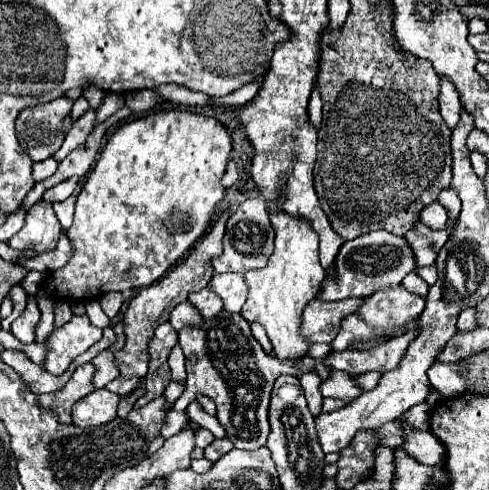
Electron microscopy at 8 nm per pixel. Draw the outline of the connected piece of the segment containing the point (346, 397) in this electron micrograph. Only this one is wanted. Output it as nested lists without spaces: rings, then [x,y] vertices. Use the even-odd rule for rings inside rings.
[[[335,371],[335,373],[331,373],[331,377],[327,381],[321,383],[321,393],[323,393],[323,397],[335,397],[345,403],[351,403],[363,393],[363,389],[355,383],[355,379],[351,375],[347,375],[343,371]]]

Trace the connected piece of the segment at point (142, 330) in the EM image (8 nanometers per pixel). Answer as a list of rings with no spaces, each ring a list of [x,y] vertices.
[[[223,211],[209,227],[207,231],[203,233],[203,237],[193,245],[191,253],[181,261],[177,263],[171,271],[165,273],[165,277],[161,277],[159,281],[155,281],[153,285],[145,287],[139,291],[139,295],[129,303],[129,309],[125,313],[125,335],[127,335],[127,343],[125,347],[115,353],[117,357],[117,365],[121,369],[121,377],[129,379],[129,377],[145,377],[147,375],[147,369],[149,369],[149,341],[155,333],[155,329],[161,325],[161,323],[167,323],[169,321],[169,315],[171,311],[179,305],[179,303],[185,303],[189,293],[195,293],[199,289],[203,289],[211,277],[213,277],[213,267],[211,267],[211,259],[217,257],[223,247],[221,247],[221,239],[225,235],[225,223],[227,219],[231,217],[231,211]]]

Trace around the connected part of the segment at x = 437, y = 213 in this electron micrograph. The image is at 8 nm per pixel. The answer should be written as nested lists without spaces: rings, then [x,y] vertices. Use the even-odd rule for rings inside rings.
[[[431,203],[421,211],[421,221],[431,229],[441,229],[447,223],[447,209],[441,203]]]

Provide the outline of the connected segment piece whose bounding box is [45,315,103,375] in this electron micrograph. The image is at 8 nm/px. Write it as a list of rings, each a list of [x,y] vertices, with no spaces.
[[[75,315],[67,325],[55,329],[49,339],[45,341],[49,345],[49,353],[45,359],[45,369],[51,375],[61,375],[67,371],[69,363],[85,353],[93,343],[101,339],[101,329],[91,325],[87,317]]]

